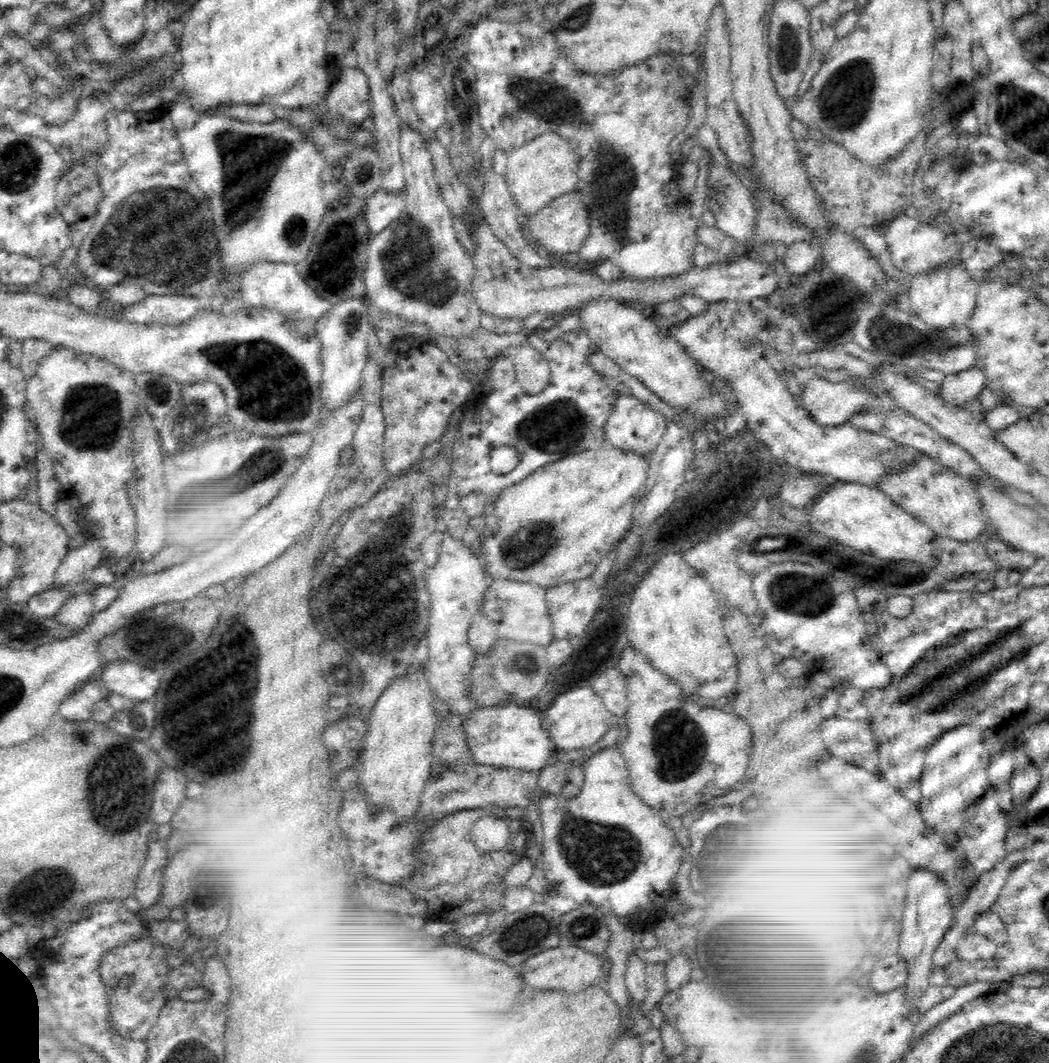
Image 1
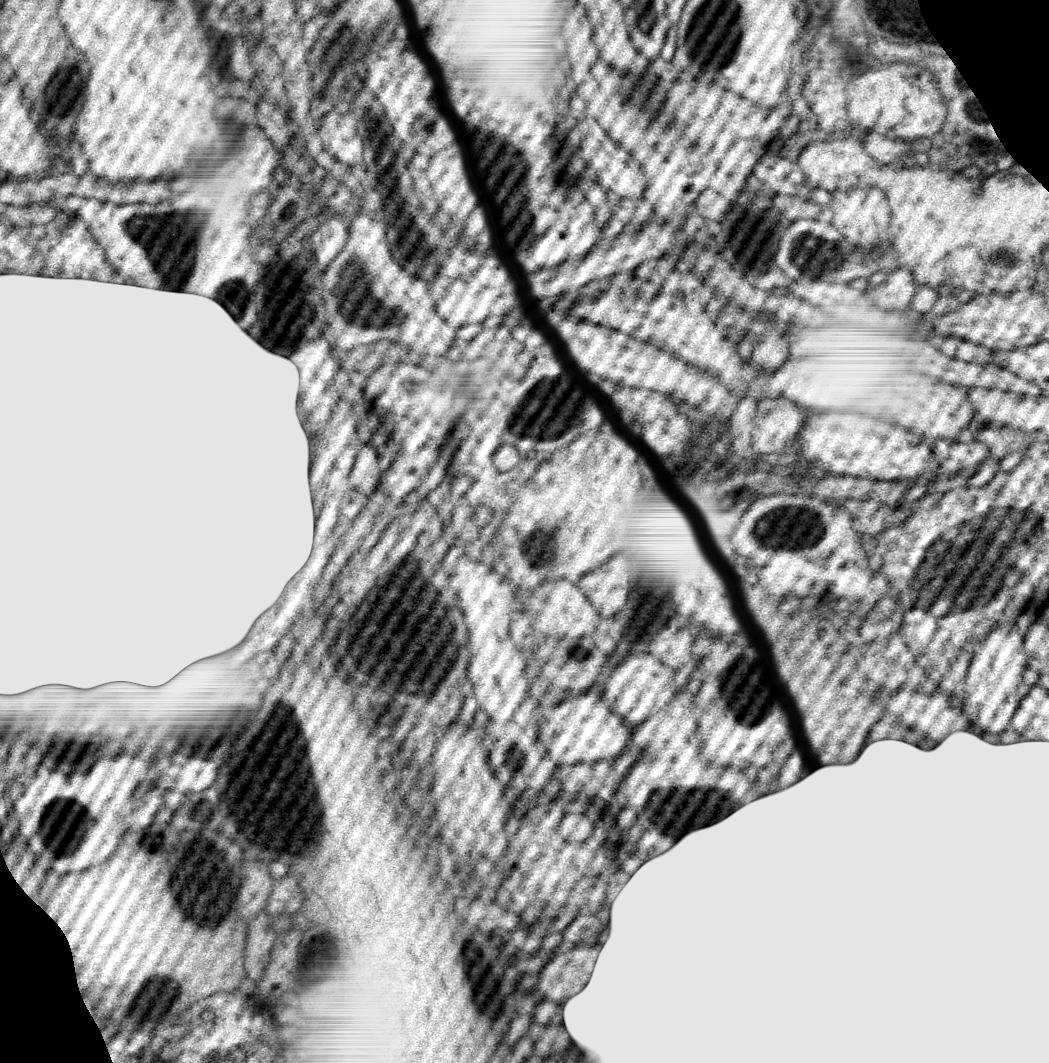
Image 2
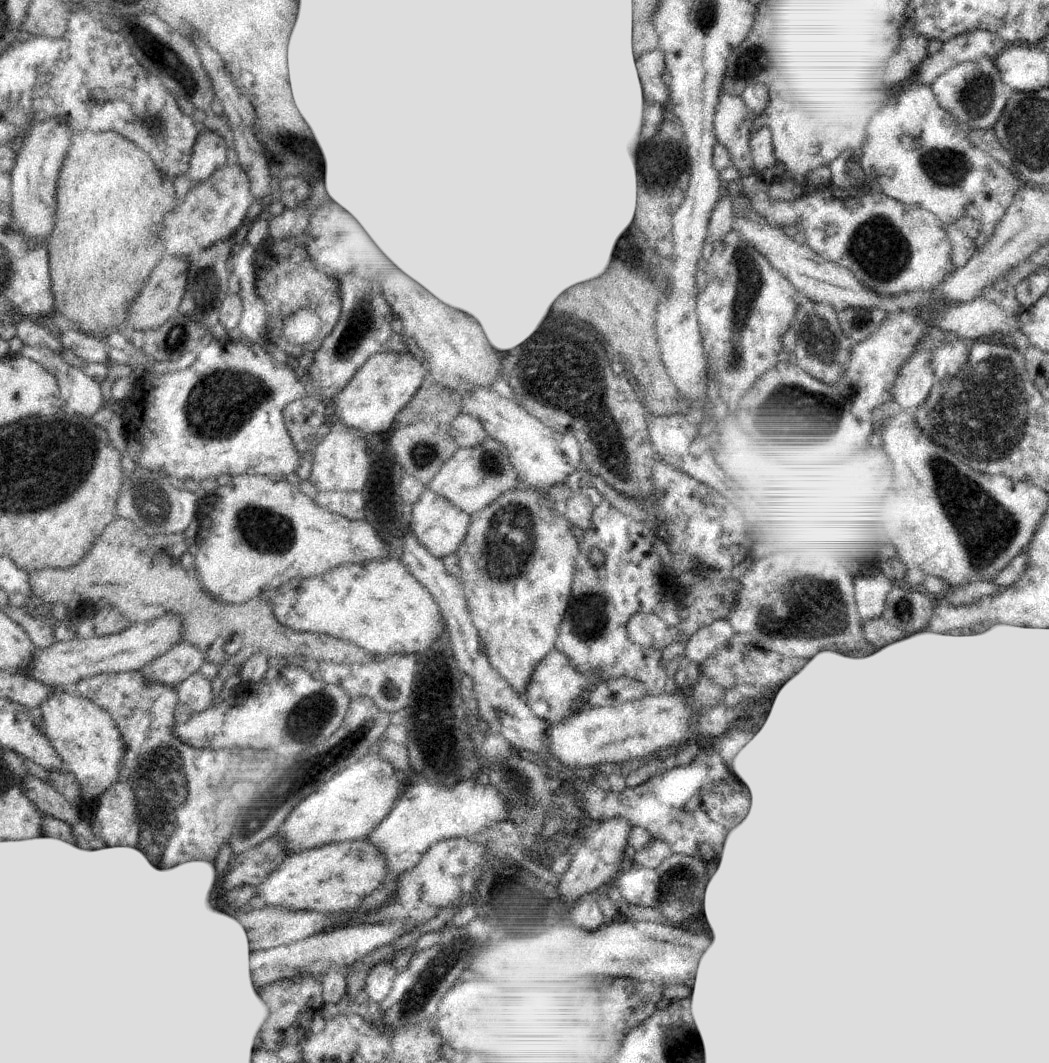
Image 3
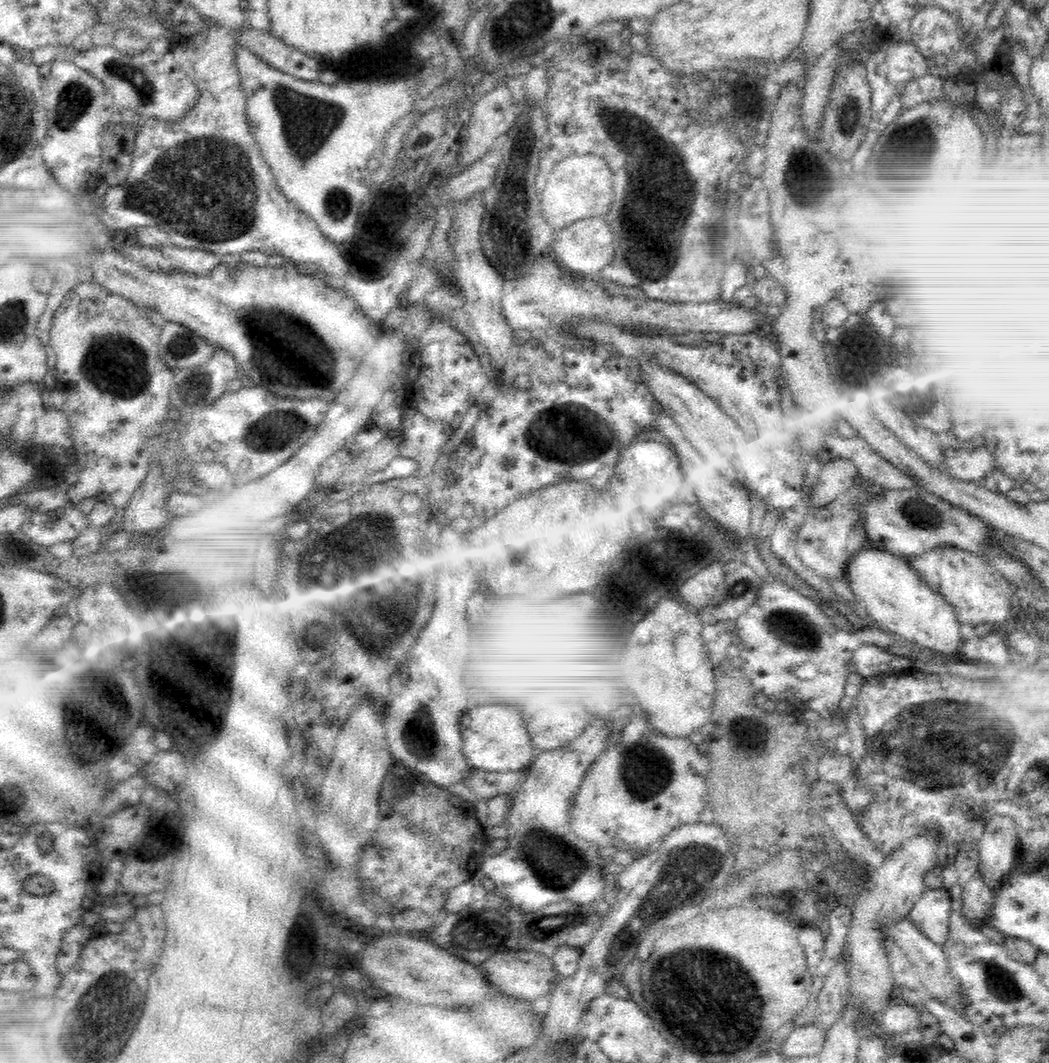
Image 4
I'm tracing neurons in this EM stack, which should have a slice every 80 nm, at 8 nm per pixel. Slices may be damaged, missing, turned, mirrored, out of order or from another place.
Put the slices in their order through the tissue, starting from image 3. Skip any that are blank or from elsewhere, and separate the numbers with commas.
3, 1, 2, 4

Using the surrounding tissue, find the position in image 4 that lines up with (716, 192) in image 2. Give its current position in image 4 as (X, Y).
(843, 302)

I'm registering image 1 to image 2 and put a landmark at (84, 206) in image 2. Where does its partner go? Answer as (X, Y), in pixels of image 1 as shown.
(176, 105)

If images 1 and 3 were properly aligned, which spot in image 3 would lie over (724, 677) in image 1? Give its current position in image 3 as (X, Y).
(289, 605)

